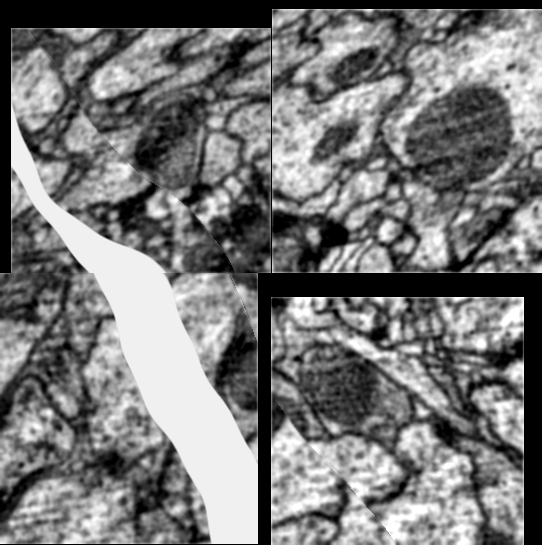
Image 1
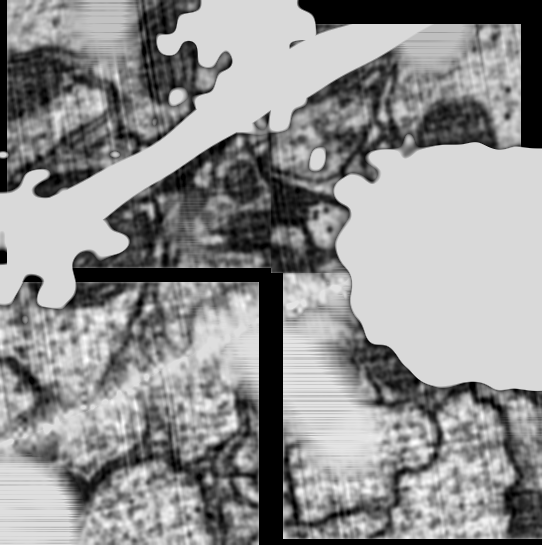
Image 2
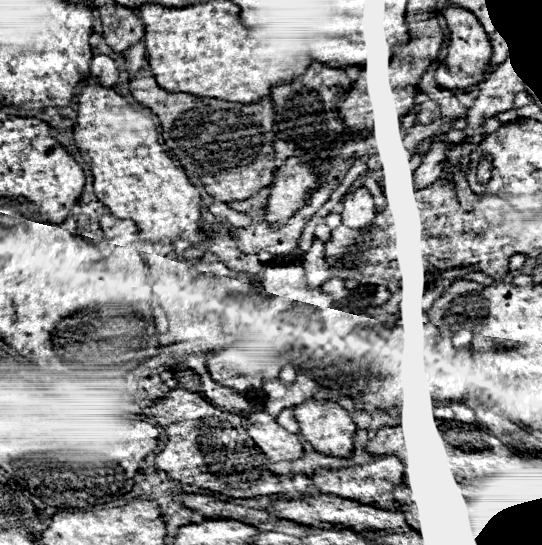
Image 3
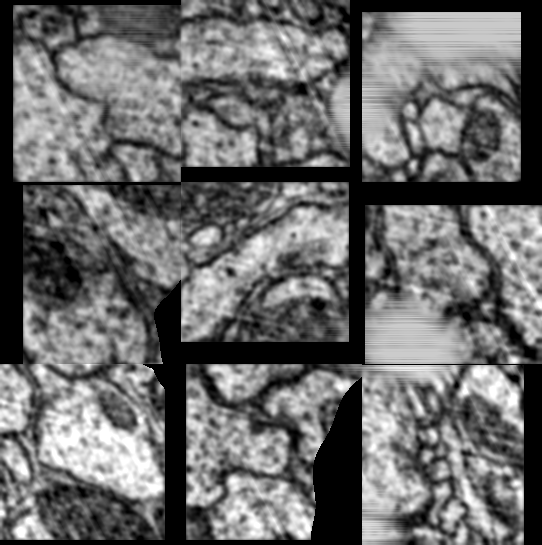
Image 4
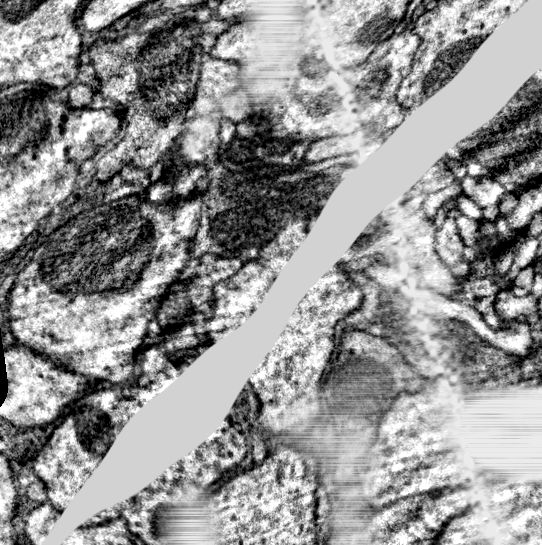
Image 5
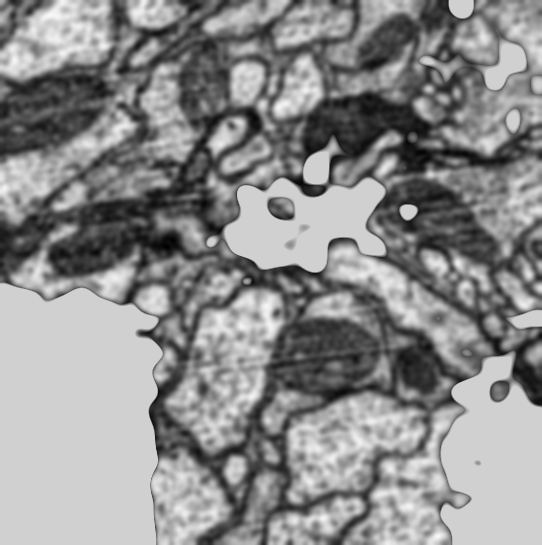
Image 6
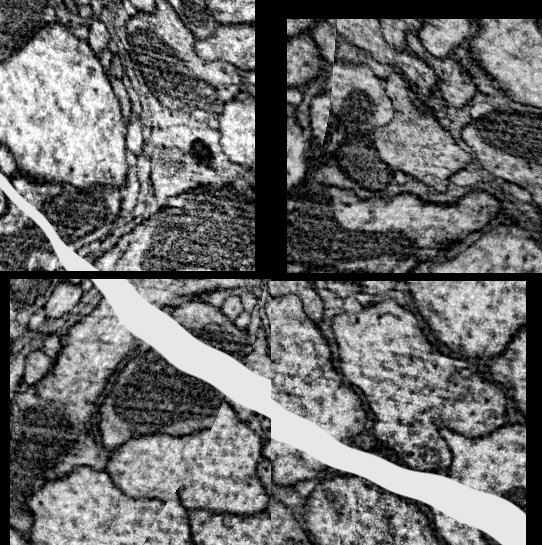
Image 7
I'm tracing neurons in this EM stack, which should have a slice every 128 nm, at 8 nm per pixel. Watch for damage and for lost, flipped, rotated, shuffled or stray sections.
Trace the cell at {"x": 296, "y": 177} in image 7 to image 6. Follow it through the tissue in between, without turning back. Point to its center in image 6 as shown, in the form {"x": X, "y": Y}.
{"x": 302, "y": 92}

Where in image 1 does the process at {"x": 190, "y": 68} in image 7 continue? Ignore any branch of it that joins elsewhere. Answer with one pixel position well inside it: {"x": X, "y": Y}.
{"x": 353, "y": 48}

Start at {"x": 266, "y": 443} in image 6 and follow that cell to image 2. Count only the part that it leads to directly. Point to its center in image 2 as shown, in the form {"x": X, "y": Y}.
{"x": 247, "y": 488}

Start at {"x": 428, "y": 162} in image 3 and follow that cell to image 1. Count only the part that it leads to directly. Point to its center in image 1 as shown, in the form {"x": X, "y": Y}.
{"x": 364, "y": 319}

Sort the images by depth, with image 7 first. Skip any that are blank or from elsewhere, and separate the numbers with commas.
7, 4, 6, 3, 2, 1, 5

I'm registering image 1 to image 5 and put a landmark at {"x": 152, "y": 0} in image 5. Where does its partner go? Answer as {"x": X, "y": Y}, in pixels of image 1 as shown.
{"x": 162, "y": 77}

